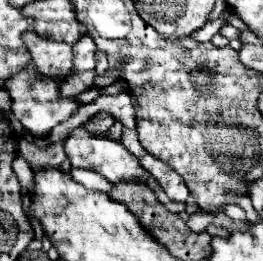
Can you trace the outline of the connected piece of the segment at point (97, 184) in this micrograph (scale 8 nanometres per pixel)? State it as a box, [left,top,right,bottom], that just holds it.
[70,169,112,193]

